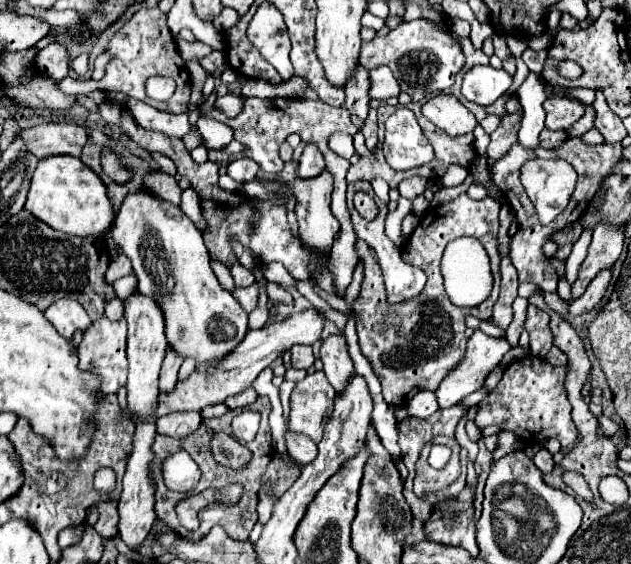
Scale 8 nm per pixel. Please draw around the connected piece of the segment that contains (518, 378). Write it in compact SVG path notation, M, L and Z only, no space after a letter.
M527 355L517 363L511 363L499 385L477 405L475 423L479 429L487 425L497 425L501 429L513 431L523 443L545 443L547 439L557 439L561 447L575 445L579 431L571 417L571 403L565 391L565 377L569 367L553 367L545 359Z

